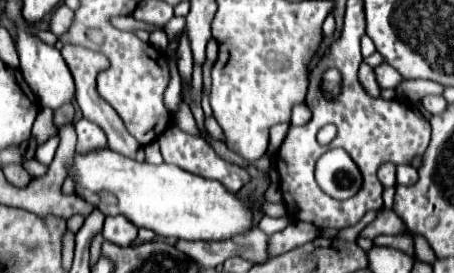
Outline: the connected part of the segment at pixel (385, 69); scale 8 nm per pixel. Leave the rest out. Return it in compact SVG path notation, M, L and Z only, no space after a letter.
M389 65L375 67L375 73L377 73L379 87L391 87L391 89L395 89L403 81L401 75L397 71L393 71L393 67L389 67Z

